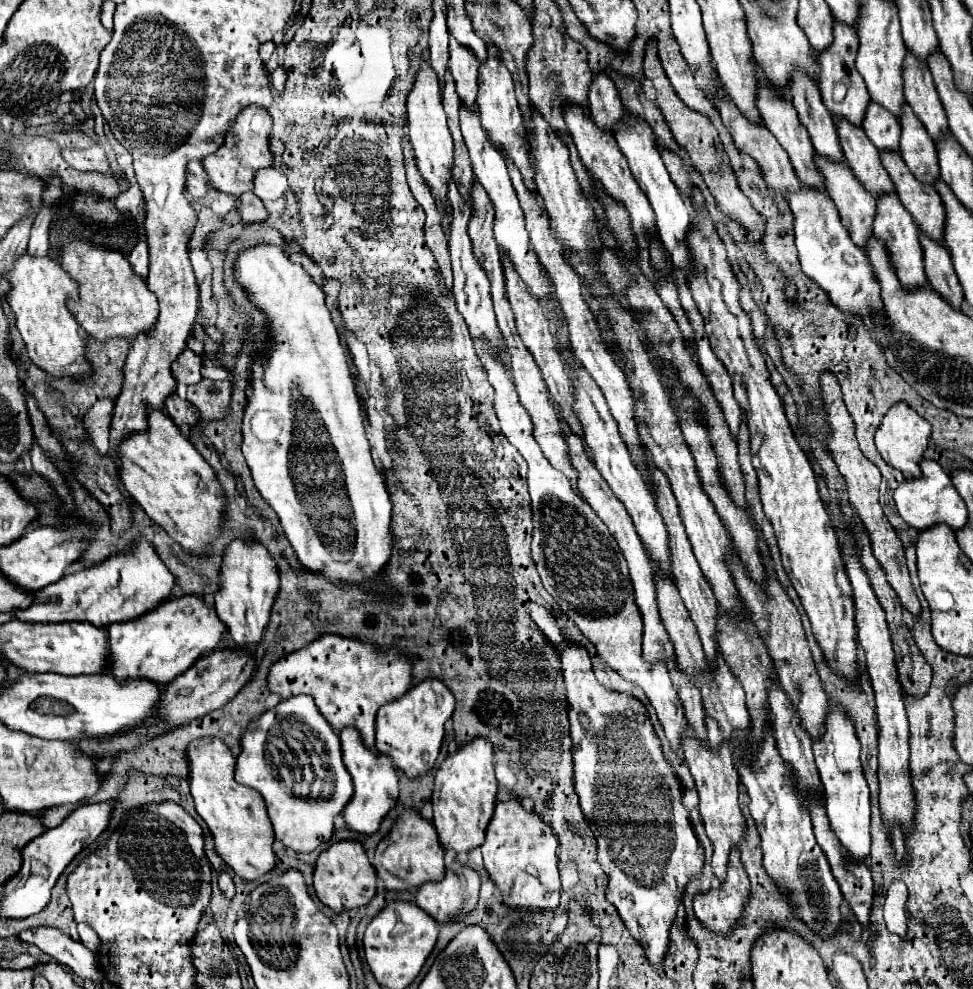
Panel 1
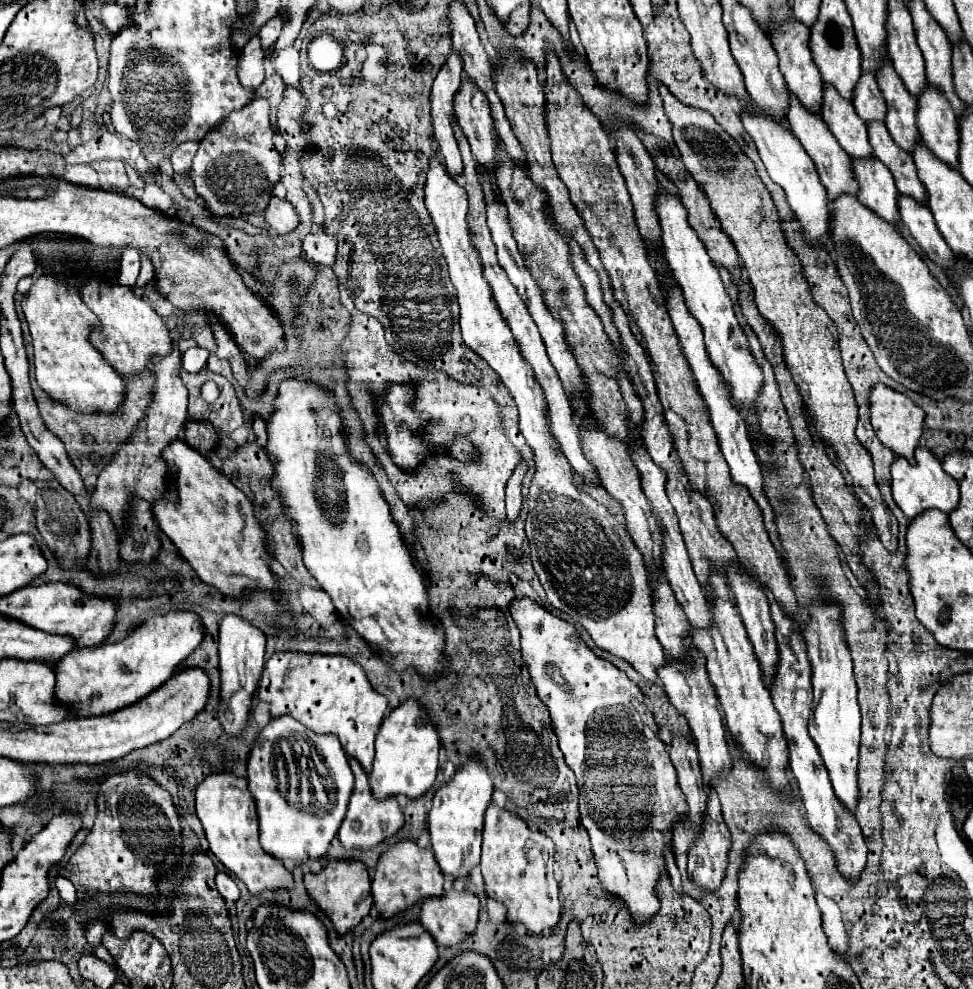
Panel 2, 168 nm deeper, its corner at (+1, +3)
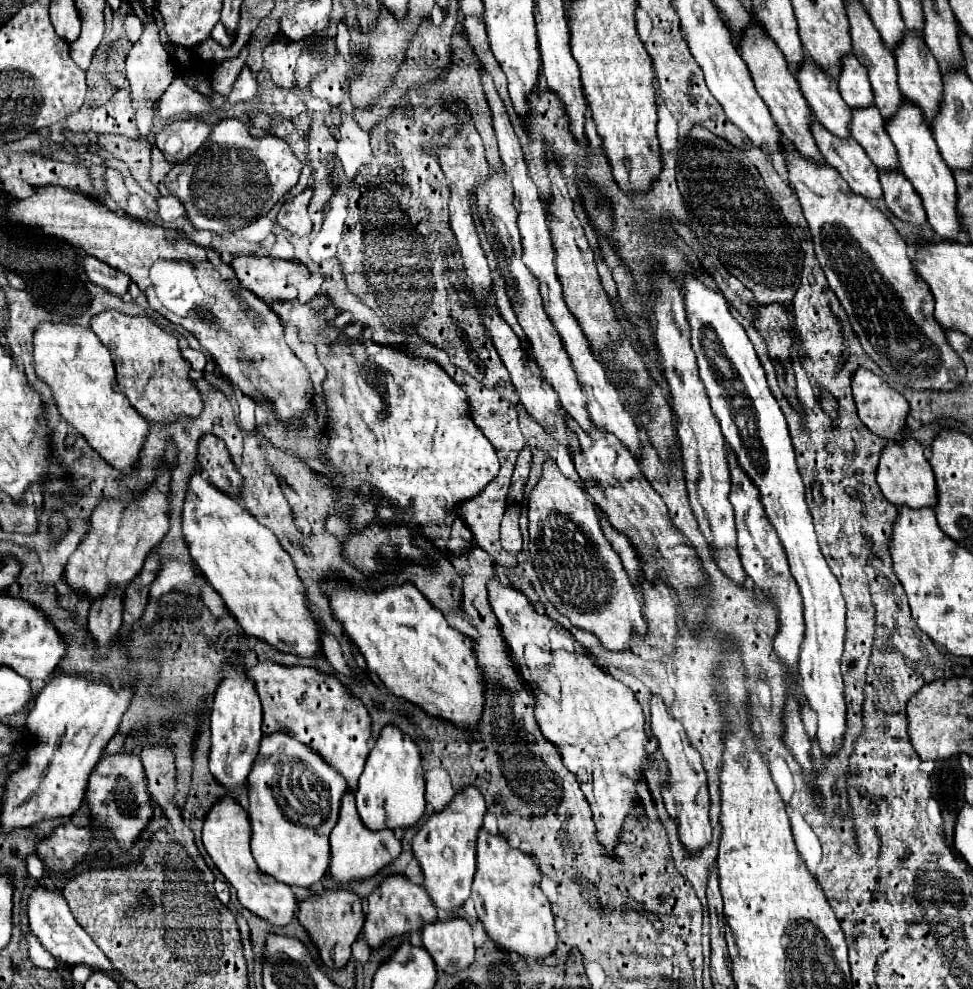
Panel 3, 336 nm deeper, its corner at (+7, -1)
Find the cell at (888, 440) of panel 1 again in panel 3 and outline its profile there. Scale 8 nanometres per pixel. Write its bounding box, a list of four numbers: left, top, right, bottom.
[853,369,909,441]

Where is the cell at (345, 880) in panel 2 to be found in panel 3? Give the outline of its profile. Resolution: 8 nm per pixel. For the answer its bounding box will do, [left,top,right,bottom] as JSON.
[299,889,363,969]

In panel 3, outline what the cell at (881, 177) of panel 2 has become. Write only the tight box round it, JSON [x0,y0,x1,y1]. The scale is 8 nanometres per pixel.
[811,119,883,201]

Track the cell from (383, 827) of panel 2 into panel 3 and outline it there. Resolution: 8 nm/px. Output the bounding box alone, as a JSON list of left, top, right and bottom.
[331,789,401,883]

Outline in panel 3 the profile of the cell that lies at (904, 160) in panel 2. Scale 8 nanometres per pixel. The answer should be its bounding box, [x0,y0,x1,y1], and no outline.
[849,107,899,171]

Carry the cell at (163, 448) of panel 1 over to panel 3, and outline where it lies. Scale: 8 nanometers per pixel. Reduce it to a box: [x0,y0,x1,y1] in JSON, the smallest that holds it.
[181,473,321,657]

